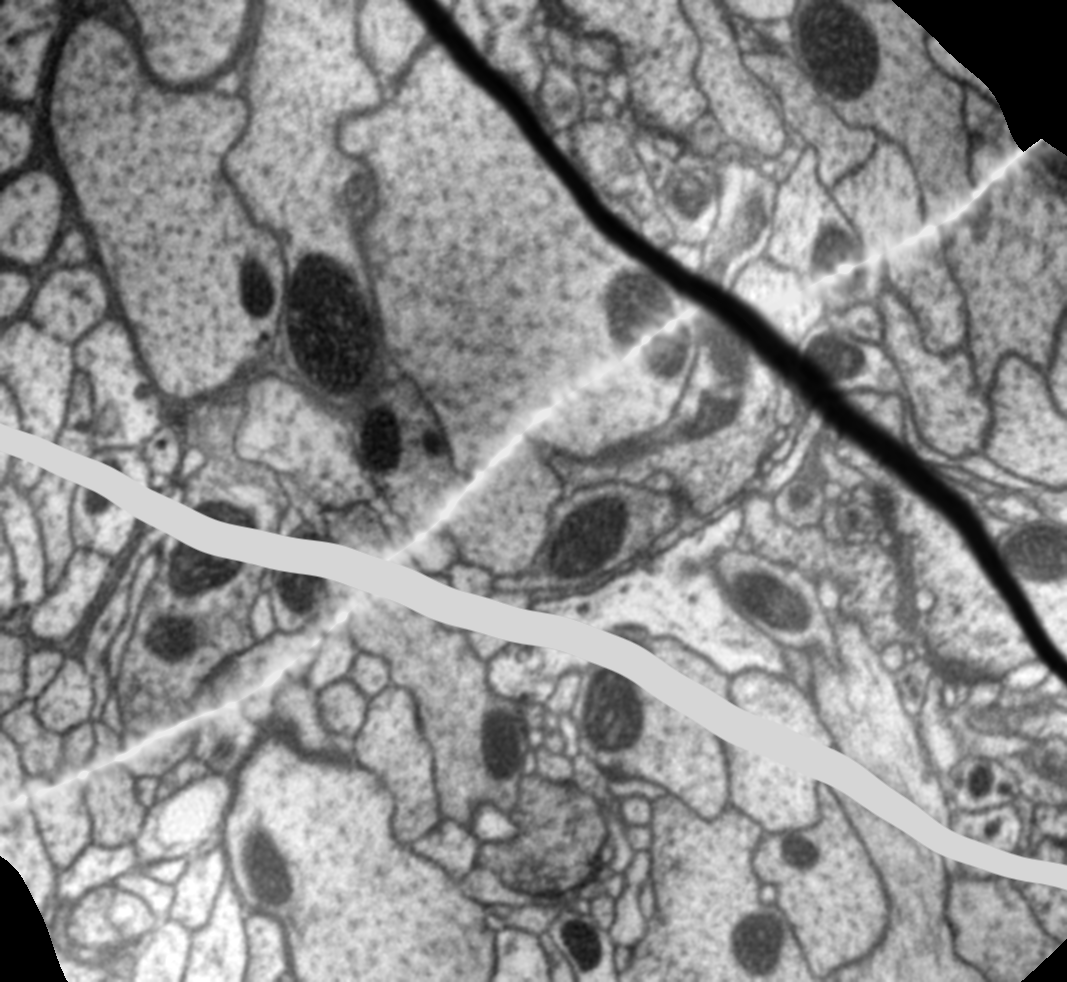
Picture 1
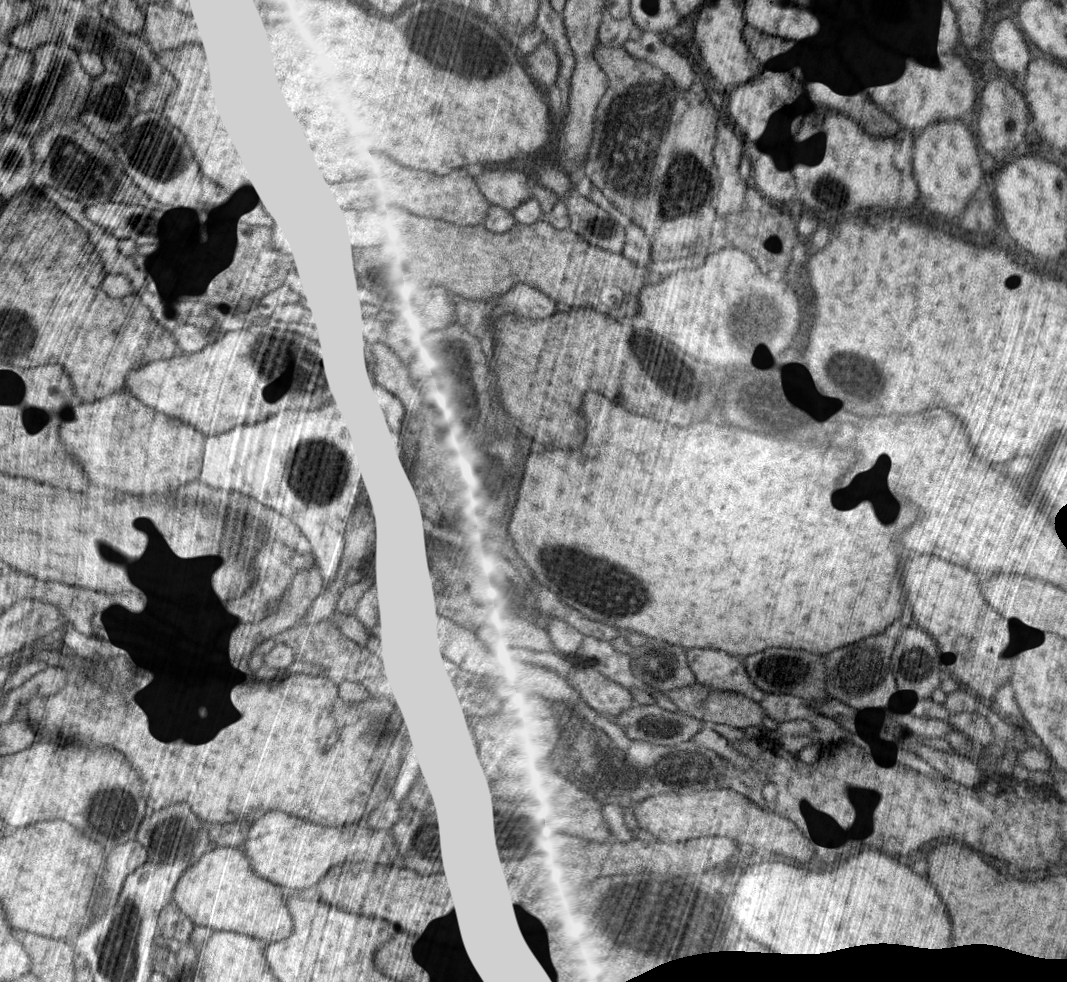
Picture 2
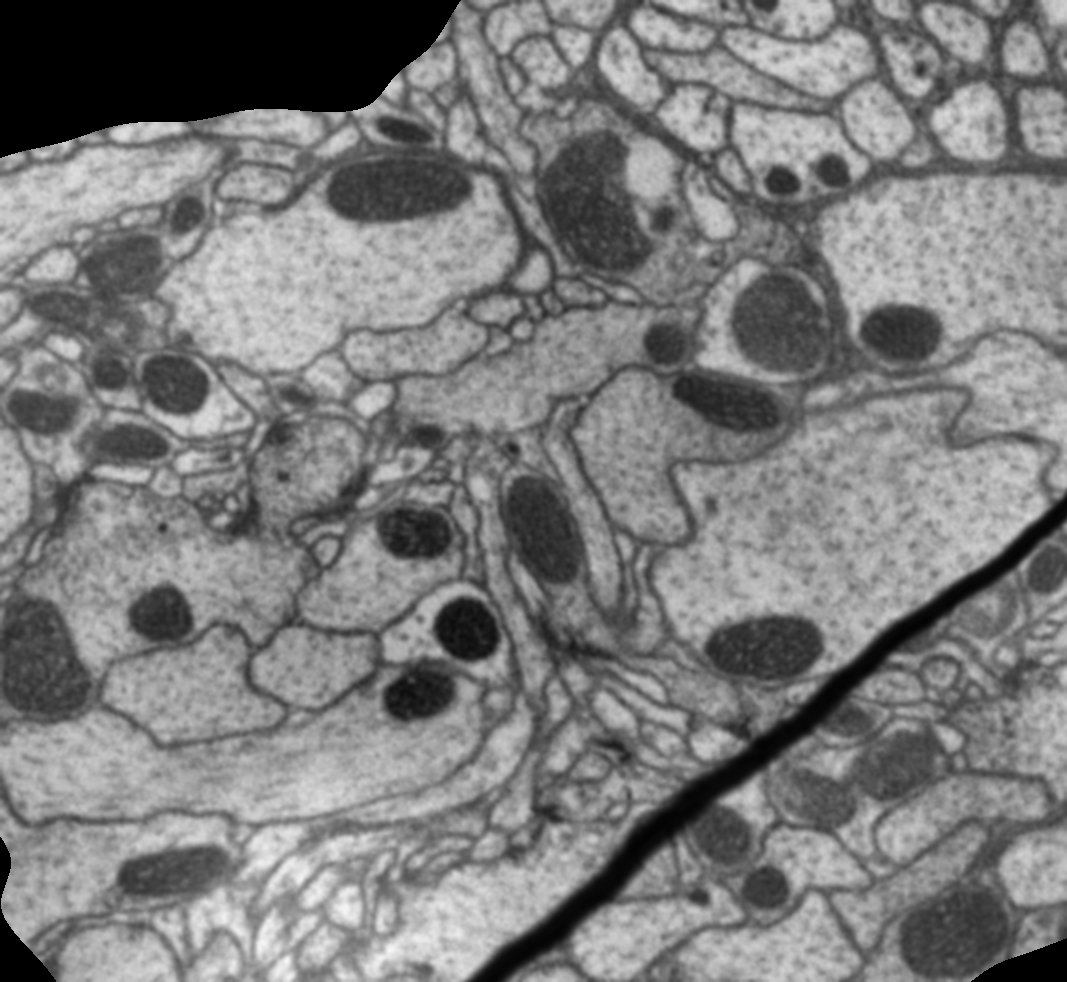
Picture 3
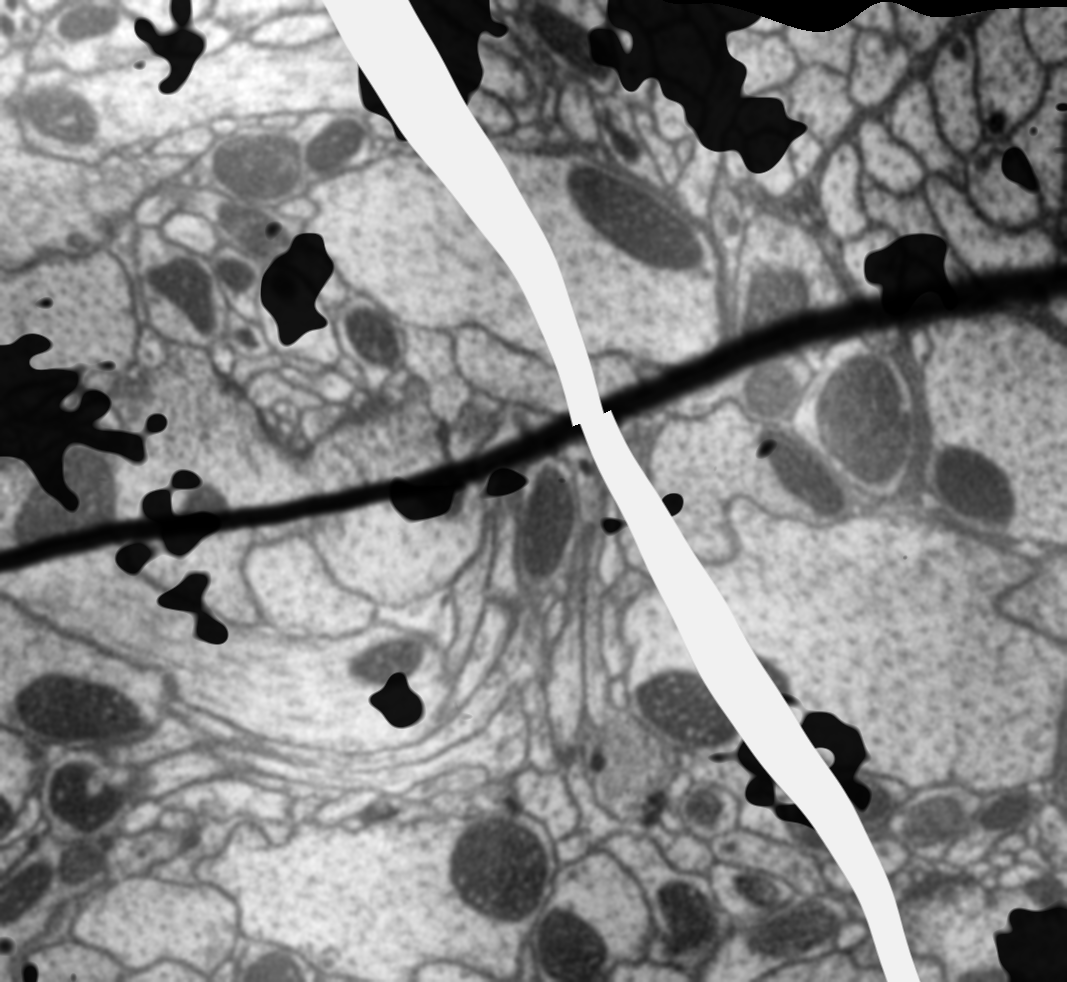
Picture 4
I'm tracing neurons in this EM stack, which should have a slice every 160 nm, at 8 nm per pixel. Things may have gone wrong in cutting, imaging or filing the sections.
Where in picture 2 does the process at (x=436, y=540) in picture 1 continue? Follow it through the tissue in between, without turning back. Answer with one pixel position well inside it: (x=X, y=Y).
(x=524, y=301)

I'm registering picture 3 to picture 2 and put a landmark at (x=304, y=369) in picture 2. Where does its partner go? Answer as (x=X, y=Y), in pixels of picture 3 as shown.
(x=410, y=542)

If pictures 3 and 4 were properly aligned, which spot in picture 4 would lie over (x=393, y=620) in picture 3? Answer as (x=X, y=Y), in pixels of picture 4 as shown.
(x=373, y=595)

